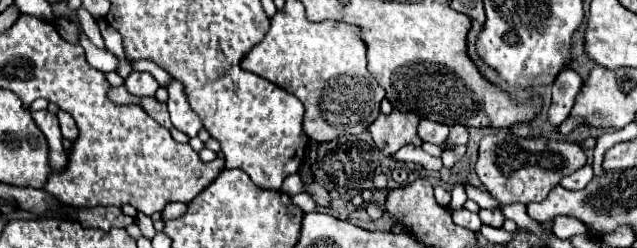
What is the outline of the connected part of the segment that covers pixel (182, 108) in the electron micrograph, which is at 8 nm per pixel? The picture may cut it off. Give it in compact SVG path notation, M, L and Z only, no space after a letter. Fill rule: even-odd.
M174 81L168 85L168 111L170 111L170 117L172 117L172 123L176 129L180 129L182 133L186 133L188 137L196 137L198 131L202 129L202 123L200 123L200 117L196 117L196 113L192 111L188 99L186 99L186 93L182 89L184 85Z

